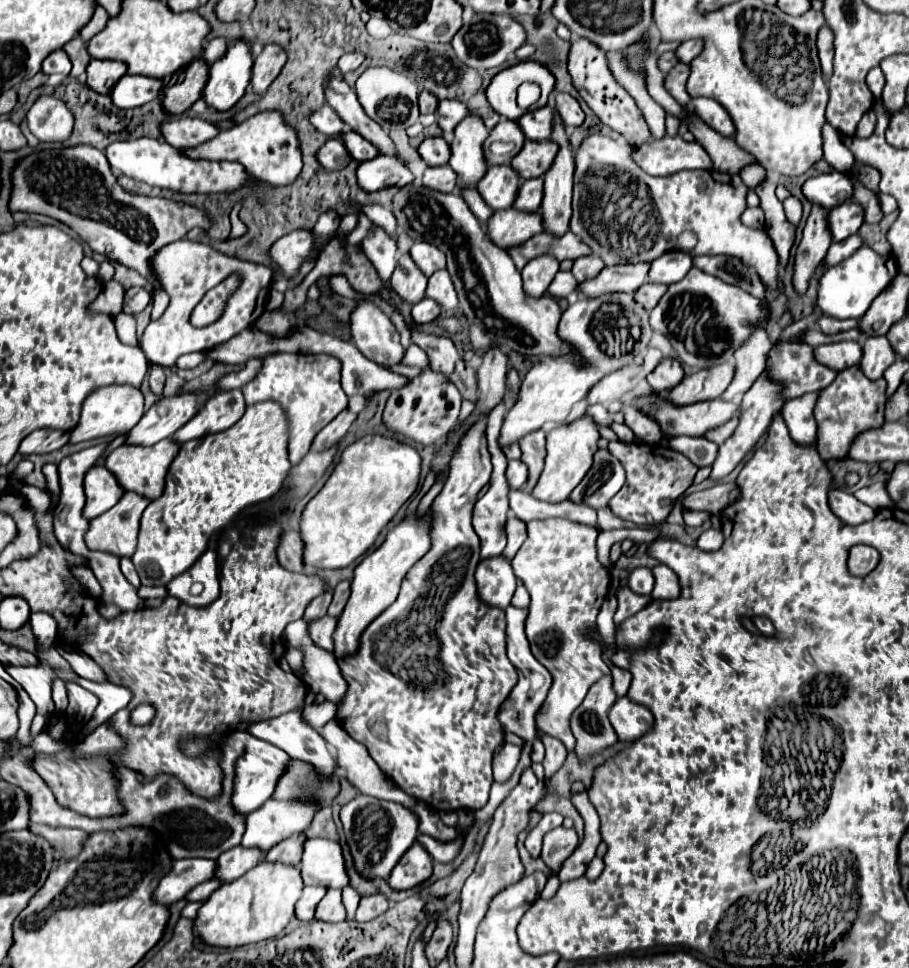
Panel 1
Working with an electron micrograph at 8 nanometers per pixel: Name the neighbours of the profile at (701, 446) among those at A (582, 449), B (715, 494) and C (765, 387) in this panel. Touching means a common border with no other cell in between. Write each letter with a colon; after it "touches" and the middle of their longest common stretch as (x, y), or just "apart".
A: apart
B: apart
C: touches (716, 456)

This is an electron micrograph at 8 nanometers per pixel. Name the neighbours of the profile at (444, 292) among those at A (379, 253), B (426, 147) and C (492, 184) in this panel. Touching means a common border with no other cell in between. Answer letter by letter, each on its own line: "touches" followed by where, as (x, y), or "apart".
A: apart
B: apart
C: apart

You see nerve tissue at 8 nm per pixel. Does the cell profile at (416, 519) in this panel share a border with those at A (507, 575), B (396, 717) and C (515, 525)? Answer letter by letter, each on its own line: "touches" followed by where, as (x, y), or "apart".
A: apart
B: touches (399, 588)
C: apart

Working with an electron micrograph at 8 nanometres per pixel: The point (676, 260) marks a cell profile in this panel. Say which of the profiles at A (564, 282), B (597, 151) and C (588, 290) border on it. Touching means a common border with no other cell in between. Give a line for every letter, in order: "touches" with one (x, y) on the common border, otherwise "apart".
A: apart
B: touches (664, 253)
C: touches (646, 271)

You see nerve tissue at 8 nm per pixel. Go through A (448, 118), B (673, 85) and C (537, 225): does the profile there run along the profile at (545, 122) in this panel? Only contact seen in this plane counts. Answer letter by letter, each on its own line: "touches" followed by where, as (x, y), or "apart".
A: apart
B: apart
C: apart

